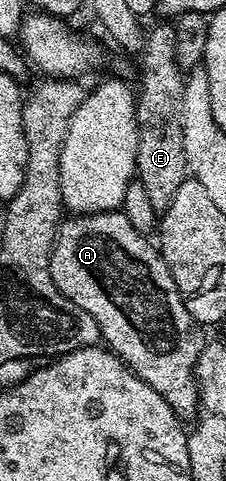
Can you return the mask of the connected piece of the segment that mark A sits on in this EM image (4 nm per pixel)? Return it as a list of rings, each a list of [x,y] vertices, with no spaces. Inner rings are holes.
[[[122,210],[72,214],[61,219],[56,230],[48,269],[59,292],[98,322],[103,343],[158,390],[177,416],[195,417],[200,408],[196,363],[206,337],[186,310],[157,245],[148,239],[130,226],[130,218]]]

